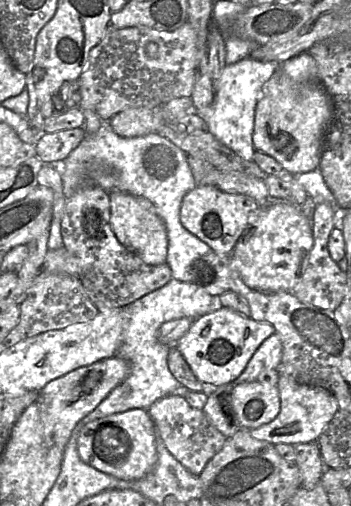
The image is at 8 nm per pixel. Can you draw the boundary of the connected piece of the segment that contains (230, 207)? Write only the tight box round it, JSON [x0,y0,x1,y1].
[180,185,261,255]

